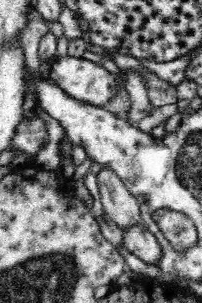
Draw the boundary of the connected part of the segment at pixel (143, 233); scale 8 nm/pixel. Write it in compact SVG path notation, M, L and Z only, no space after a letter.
M133 227L124 232L124 246L151 268L159 266L165 251L148 227Z

